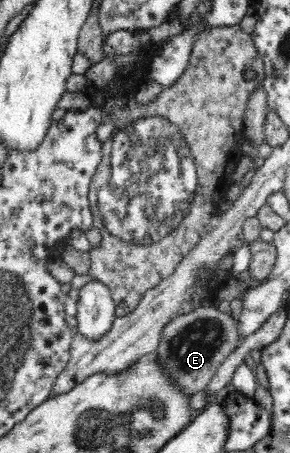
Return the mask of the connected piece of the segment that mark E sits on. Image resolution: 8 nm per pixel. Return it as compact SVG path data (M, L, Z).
M215 307L195 310L193 316L178 317L163 329L163 337L158 342L158 354L166 361L171 377L195 394L207 389L208 383L218 374L226 357L243 341L245 335L240 330L240 320L230 313Z

